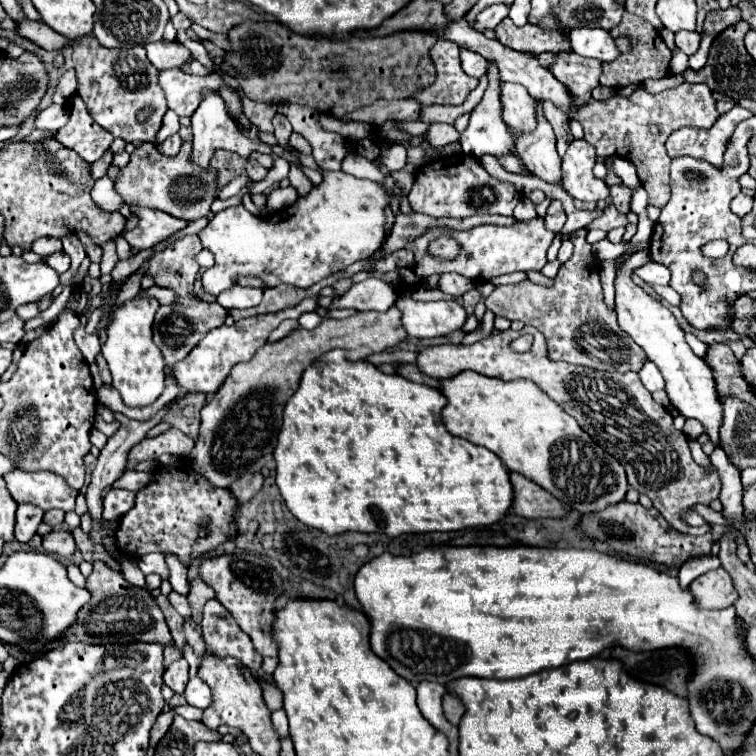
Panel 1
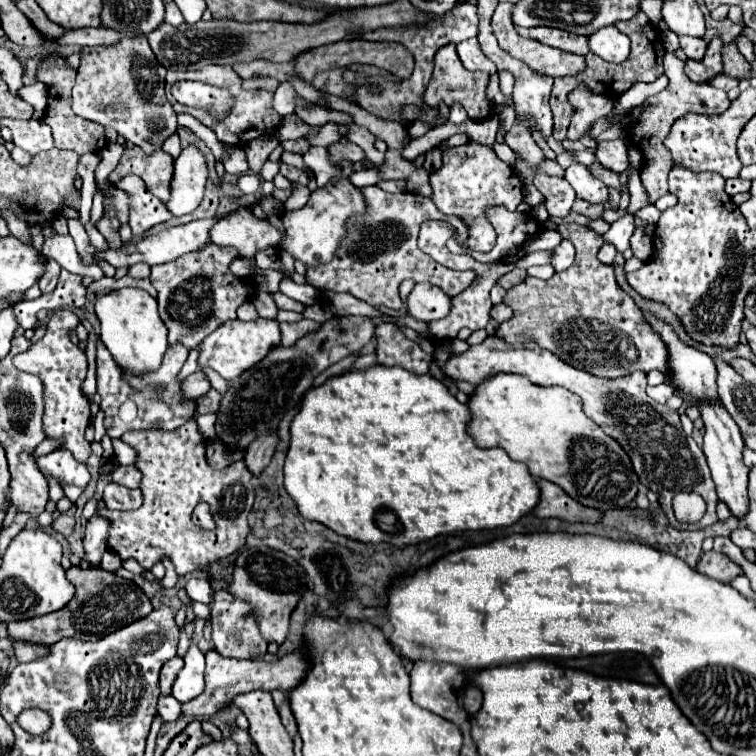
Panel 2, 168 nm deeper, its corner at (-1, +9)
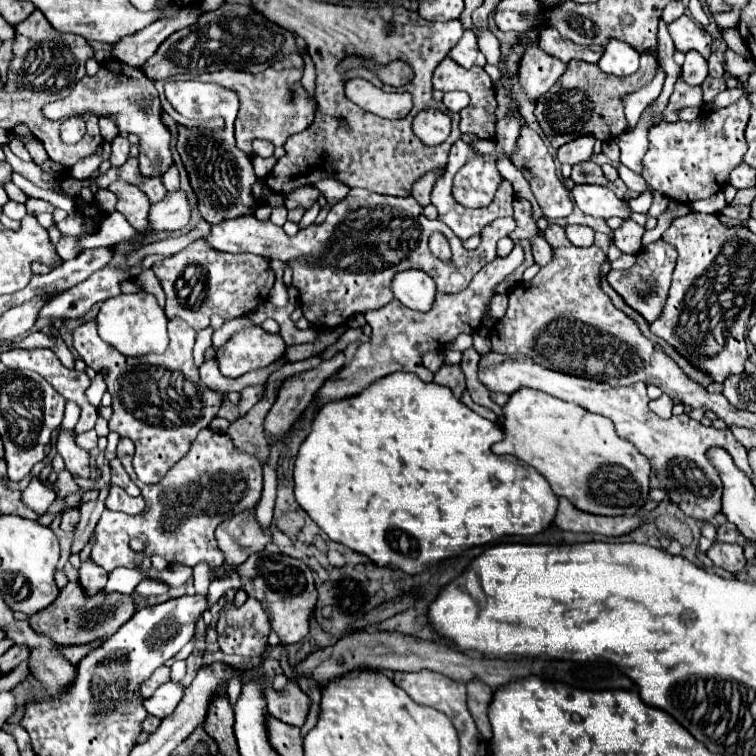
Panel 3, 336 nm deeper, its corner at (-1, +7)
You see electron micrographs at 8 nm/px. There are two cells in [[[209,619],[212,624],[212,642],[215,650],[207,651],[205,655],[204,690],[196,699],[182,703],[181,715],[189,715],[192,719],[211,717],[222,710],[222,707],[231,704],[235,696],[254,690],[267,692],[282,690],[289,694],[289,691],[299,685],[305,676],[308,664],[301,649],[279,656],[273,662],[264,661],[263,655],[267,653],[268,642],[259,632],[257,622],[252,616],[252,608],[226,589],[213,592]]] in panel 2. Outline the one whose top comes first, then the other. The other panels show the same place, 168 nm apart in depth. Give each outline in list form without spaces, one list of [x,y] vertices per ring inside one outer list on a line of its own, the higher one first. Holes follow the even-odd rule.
[[[219,589],[212,594],[210,604],[210,621],[212,624],[212,642],[215,651],[225,658],[242,660],[262,659],[267,653],[268,642],[263,639],[257,622],[252,616],[252,608],[242,599],[237,599],[226,589]]]
[[[301,649],[294,653],[279,656],[277,660],[269,663],[264,661],[263,658],[254,660],[225,658],[215,650],[207,651],[205,658],[204,690],[196,699],[191,699],[188,703],[182,703],[181,715],[189,715],[192,719],[211,717],[214,713],[222,710],[222,707],[231,704],[235,696],[249,691],[272,692],[282,690],[289,694],[289,691],[299,685],[308,669],[306,658],[302,655]]]

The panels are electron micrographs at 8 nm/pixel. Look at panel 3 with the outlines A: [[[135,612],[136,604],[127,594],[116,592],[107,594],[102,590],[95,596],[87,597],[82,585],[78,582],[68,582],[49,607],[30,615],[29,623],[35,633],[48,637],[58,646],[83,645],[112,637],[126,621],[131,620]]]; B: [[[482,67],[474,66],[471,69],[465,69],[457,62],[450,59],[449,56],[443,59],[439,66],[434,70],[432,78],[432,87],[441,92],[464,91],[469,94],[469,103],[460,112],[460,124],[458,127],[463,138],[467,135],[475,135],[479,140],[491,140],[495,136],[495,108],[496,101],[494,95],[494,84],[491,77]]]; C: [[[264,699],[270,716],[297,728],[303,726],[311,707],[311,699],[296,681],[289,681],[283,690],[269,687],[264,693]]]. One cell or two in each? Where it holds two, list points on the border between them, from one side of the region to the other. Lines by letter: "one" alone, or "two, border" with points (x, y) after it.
A: one
B: one
C: one

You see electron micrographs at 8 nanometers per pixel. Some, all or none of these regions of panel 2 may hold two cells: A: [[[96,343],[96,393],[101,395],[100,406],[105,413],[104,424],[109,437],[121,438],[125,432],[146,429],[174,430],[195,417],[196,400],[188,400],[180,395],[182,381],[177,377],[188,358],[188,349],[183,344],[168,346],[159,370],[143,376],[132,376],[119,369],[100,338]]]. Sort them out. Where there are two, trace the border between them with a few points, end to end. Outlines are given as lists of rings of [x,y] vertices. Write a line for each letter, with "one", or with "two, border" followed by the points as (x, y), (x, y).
A: one

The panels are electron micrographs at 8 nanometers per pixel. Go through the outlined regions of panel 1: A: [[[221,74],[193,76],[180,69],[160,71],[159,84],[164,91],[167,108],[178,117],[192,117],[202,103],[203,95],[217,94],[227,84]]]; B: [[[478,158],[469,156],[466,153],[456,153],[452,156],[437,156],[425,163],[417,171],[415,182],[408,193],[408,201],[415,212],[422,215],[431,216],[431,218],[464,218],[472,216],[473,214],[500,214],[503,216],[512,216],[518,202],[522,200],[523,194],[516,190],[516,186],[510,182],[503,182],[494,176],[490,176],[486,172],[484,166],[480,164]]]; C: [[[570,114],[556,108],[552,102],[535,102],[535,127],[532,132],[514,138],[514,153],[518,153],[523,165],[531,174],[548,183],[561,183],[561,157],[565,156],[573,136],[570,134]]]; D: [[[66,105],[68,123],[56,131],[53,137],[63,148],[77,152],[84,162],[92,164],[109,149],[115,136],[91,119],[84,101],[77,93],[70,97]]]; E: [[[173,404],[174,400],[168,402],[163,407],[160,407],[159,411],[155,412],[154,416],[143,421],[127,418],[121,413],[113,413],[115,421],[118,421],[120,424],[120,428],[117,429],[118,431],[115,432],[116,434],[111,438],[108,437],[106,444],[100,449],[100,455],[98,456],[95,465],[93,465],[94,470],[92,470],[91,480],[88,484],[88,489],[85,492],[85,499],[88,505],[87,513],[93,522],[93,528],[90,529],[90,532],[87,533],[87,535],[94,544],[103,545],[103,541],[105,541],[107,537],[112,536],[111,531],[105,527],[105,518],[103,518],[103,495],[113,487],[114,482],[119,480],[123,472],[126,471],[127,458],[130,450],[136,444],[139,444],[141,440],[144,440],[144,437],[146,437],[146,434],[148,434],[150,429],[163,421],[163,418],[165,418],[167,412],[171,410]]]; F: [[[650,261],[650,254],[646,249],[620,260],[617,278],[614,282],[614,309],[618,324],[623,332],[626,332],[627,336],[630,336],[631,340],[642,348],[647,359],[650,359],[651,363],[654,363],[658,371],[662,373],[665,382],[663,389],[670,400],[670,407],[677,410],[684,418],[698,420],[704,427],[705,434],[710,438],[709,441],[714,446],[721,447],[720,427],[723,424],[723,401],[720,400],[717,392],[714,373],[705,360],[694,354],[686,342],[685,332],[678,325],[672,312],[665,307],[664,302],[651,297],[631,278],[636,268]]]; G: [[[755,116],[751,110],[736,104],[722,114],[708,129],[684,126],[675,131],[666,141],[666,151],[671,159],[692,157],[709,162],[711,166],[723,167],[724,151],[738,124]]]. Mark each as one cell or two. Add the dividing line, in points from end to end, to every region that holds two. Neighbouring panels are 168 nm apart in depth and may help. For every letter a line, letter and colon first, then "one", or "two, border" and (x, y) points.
A: one
B: one
C: two, border (543, 101), (542, 112), (551, 126), (556, 151), (561, 156)
D: one
E: one
F: one
G: one

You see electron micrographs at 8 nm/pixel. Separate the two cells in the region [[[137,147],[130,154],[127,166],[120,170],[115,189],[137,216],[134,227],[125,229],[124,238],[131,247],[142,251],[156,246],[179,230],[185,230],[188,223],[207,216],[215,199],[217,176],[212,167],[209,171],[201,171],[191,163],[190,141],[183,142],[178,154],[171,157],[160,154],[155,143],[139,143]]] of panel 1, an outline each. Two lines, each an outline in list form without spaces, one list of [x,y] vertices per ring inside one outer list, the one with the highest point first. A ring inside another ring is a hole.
[[[190,141],[183,142],[178,154],[171,157],[160,154],[155,143],[139,143],[137,147],[115,181],[116,192],[124,198],[125,204],[162,210],[189,223],[211,212],[210,206],[214,202],[217,188],[216,172],[212,167],[209,167],[209,171],[201,171],[191,163]]]
[[[137,204],[131,205],[130,211],[137,216],[137,223],[131,229],[125,229],[124,238],[138,251],[156,246],[175,232],[185,230],[189,223],[162,210],[140,207]]]

